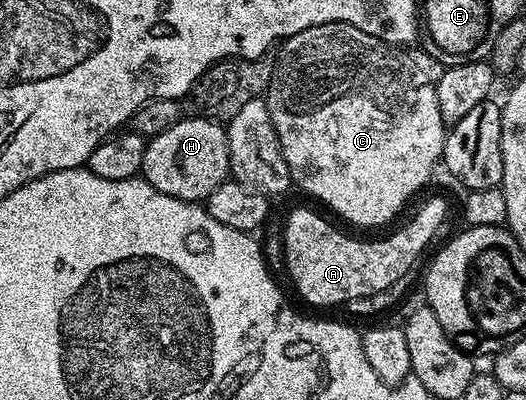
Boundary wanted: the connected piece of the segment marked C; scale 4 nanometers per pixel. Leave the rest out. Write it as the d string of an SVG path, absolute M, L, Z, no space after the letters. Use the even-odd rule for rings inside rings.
M324 23L289 34L276 48L271 81L263 96L292 182L357 227L391 222L404 209L409 195L432 177L445 153L447 124L439 113L435 86L409 72L409 59L389 51L392 44L346 23Z

